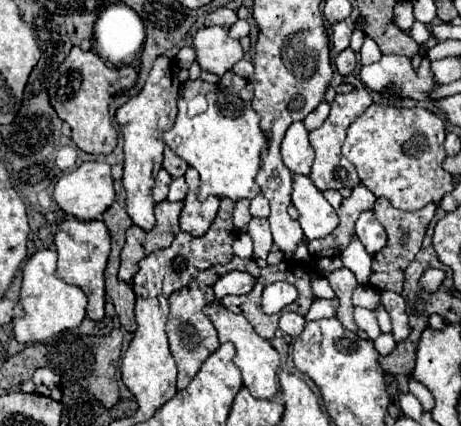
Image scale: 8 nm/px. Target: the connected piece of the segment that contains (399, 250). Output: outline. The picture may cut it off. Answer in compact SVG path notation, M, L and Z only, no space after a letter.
M379 198L375 202L373 212L375 212L377 220L383 224L383 228L389 232L389 242L387 242L387 248L381 250L381 254L373 256L373 272L369 276L369 284L373 288L383 292L383 290L387 290L387 284L389 284L389 290L393 290L393 292L403 290L403 270L413 262L415 254L421 250L425 230L429 226L429 222L433 220L435 210L437 210L435 204L429 204L429 206L421 208L421 210L415 210L415 212L405 212L405 210L393 208L387 198Z

